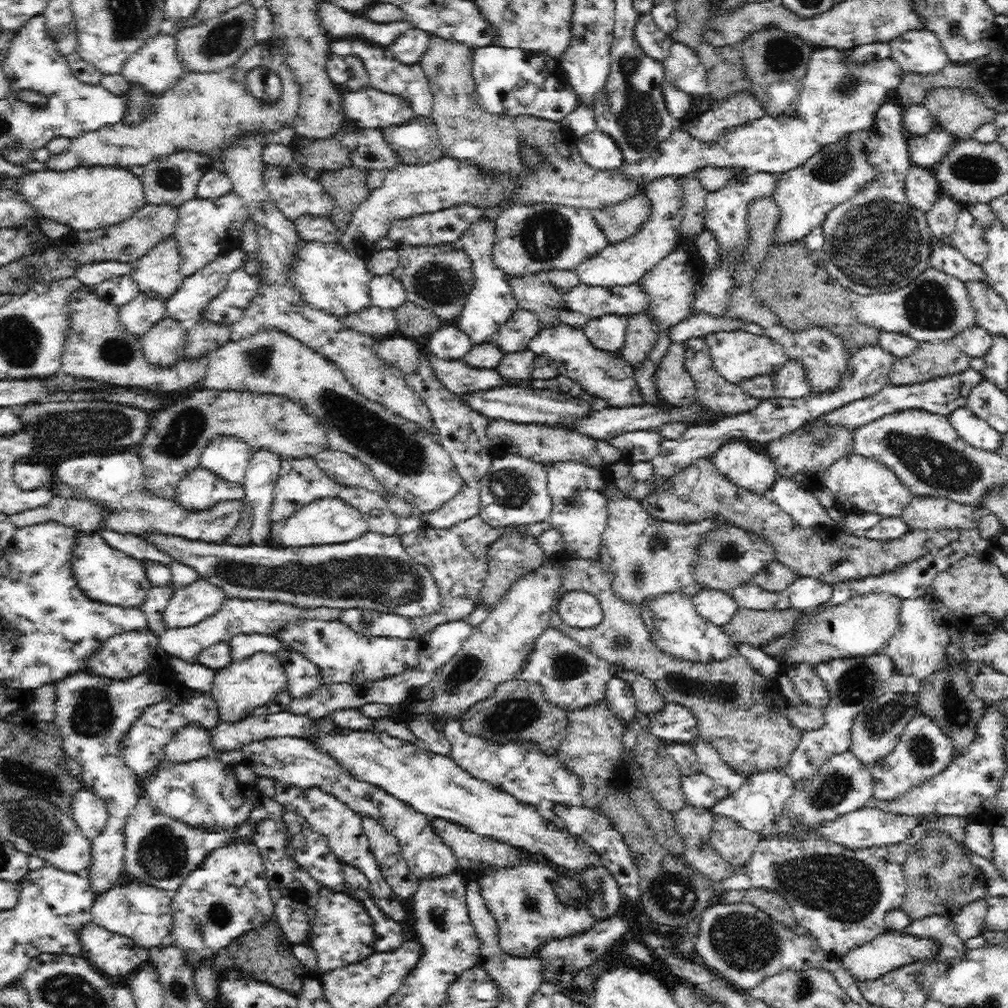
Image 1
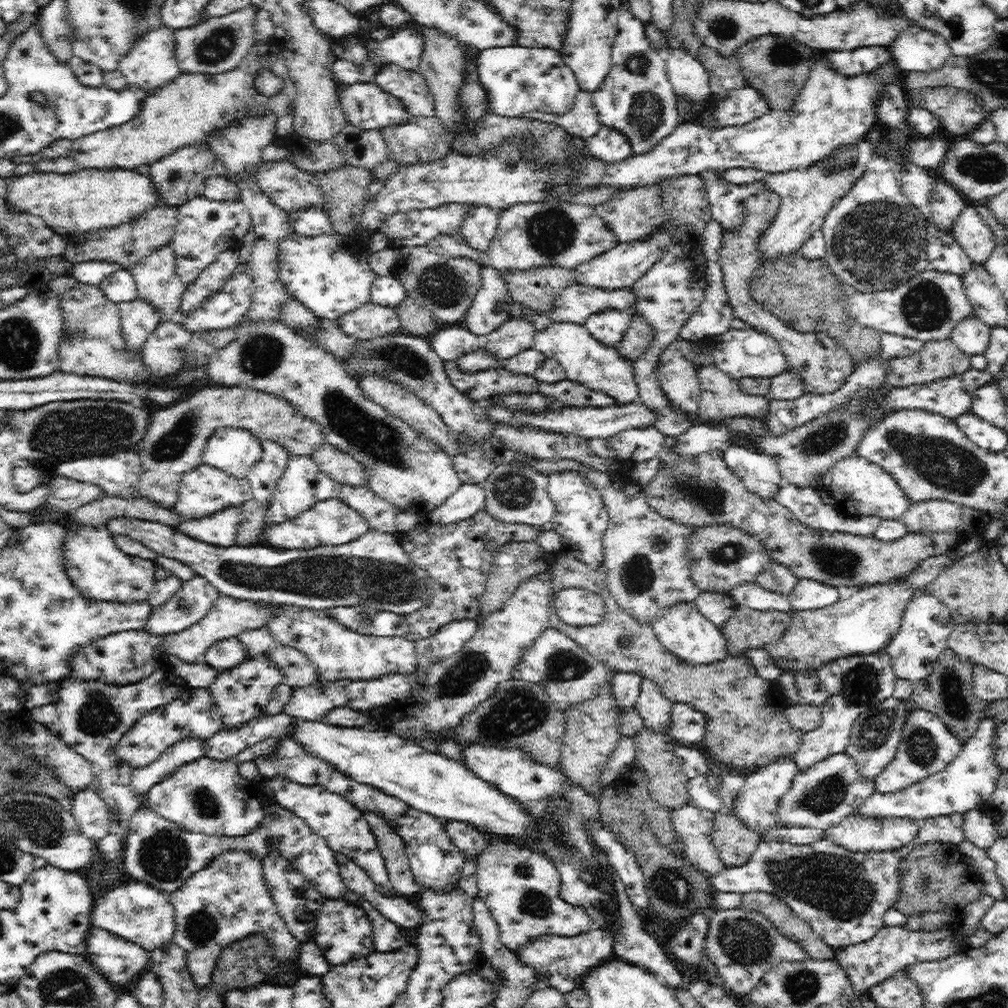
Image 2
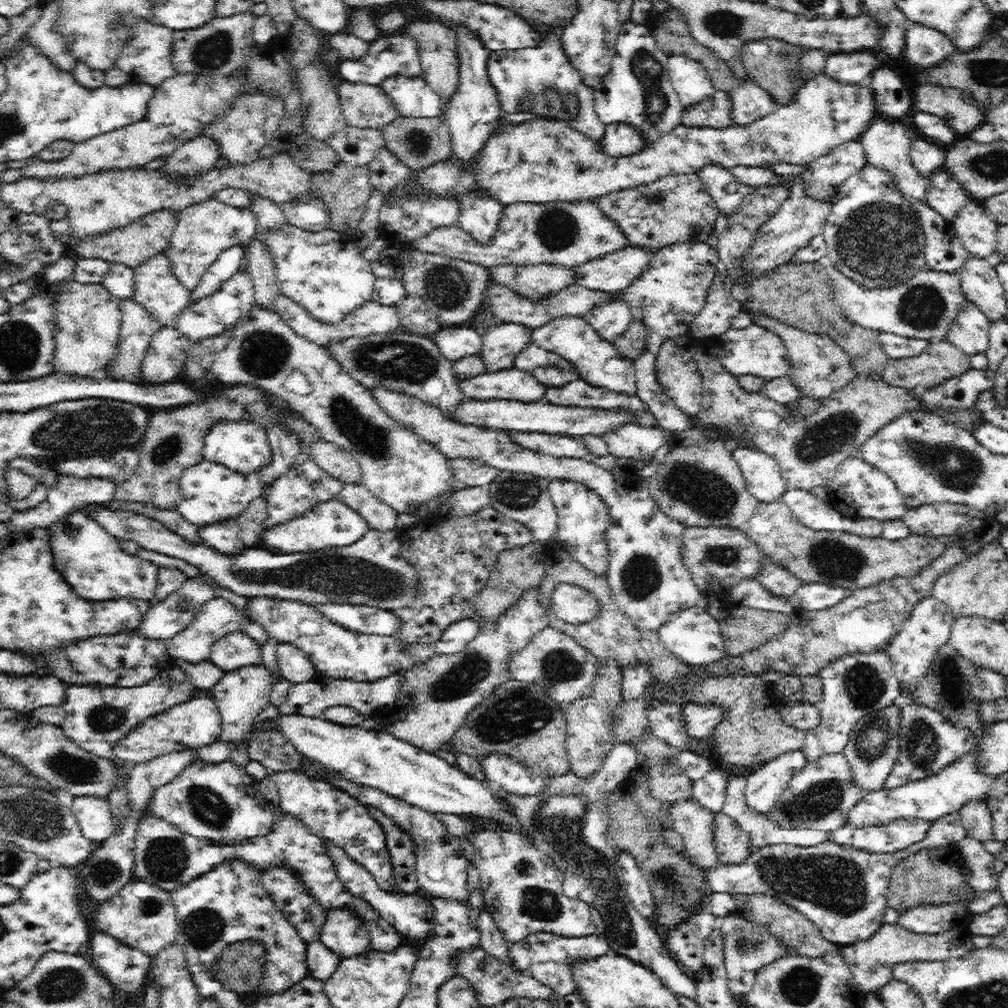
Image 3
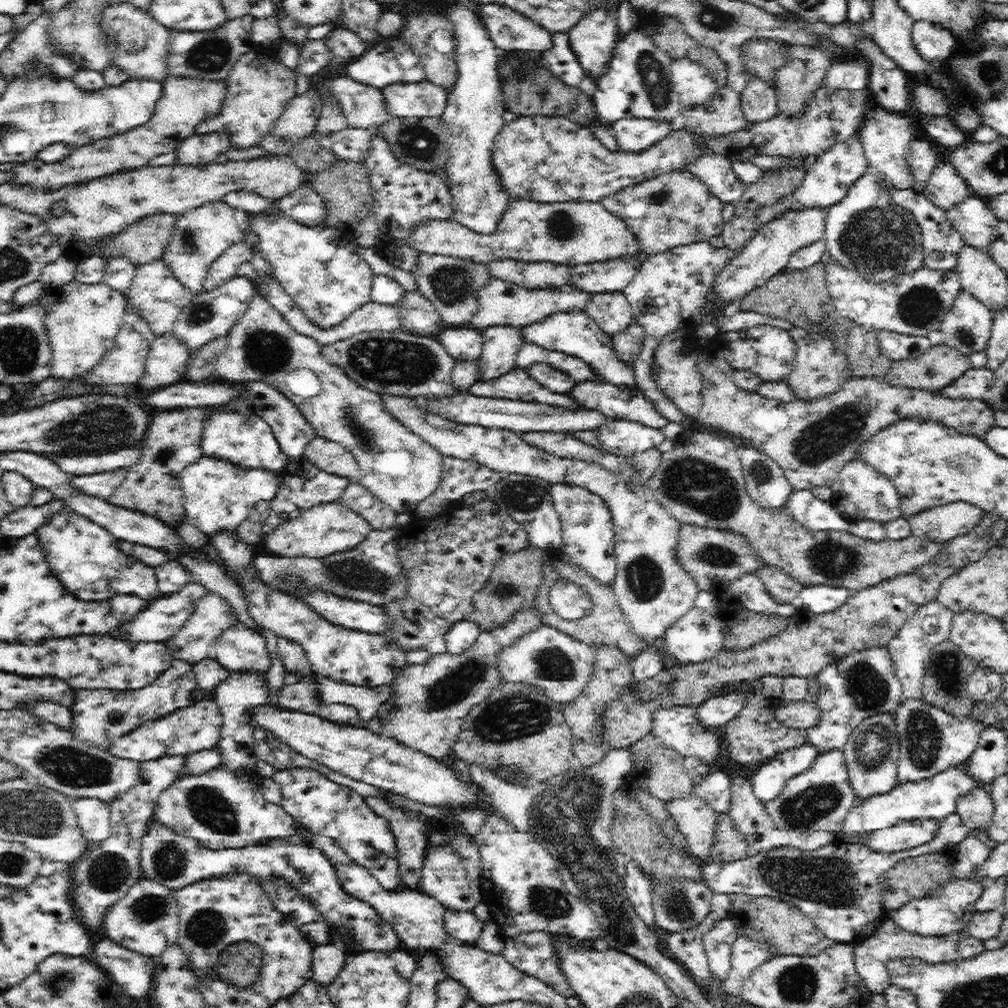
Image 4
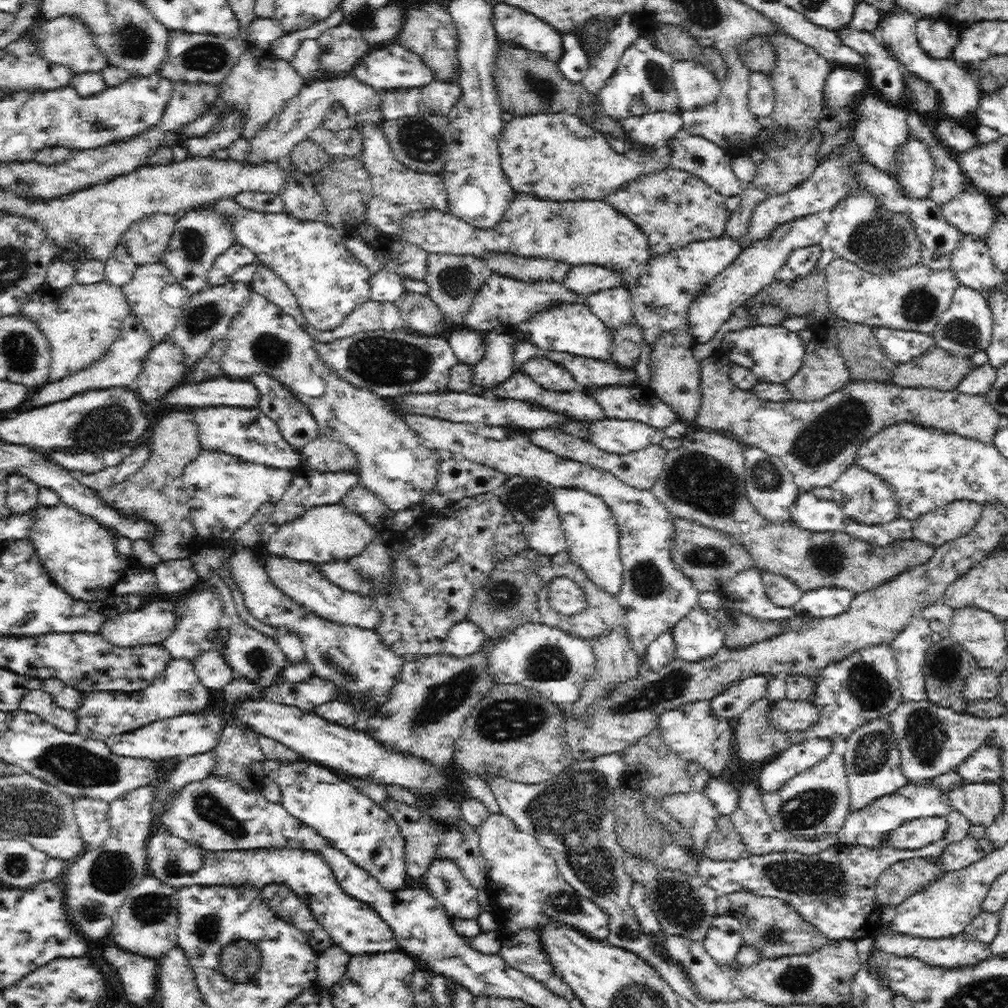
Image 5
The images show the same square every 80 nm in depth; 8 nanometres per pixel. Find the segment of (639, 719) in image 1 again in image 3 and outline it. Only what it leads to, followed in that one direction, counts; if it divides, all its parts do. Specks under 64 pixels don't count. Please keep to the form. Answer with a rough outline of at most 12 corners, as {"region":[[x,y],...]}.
{"region":[[682,703],[689,734],[706,739],[726,711]]}

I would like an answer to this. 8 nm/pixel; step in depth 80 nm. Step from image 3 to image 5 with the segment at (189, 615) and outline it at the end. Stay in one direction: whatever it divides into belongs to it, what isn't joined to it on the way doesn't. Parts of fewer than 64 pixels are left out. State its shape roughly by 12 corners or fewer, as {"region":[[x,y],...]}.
{"region":[[159,600],[106,619],[97,630],[130,649],[166,640],[172,601]]}

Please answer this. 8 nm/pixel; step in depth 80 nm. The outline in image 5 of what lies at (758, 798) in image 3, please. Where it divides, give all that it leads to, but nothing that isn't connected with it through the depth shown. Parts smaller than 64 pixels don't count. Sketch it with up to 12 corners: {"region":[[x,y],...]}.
{"region":[[812,737],[784,750],[760,772],[757,786],[774,792],[813,768],[834,741]]}

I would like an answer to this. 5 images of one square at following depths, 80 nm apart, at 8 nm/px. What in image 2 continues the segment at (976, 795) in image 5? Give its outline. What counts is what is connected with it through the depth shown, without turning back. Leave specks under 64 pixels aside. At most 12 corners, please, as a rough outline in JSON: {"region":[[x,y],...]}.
{"region":[[989,809],[962,816],[966,840],[984,851],[999,836]]}

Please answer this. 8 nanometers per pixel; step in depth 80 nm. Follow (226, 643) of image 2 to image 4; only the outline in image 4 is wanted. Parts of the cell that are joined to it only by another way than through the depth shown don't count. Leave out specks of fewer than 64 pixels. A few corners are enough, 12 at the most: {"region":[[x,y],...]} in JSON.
{"region":[[239,619],[218,637],[214,658],[234,673],[265,676],[266,639]]}

